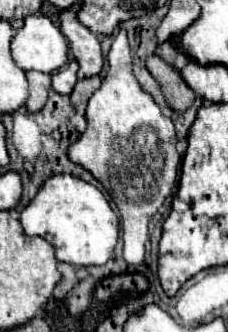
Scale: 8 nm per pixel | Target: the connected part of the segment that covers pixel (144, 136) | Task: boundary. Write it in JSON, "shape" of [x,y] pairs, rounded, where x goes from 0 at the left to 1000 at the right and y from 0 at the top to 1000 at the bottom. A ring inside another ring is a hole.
{"shape":[[[531,84],[487,133],[478,151],[478,217],[452,235],[452,253],[434,271],[408,277],[382,313],[382,386],[346,410],[338,428],[303,440],[303,476],[390,512],[478,578],[496,608],[522,627],[531,645],[531,681],[539,681],[539,777],[557,795],[618,795],[636,777],[636,741],[654,723],[654,669],[680,651],[680,639],[706,627],[724,596],[750,584],[768,548],[776,548],[776,500],[785,500],[785,464],[768,452],[776,410],[768,380],[750,355],[724,355],[680,313],[680,301],[610,259],[610,247],[583,229],[575,211],[575,145],[557,127],[557,90]]]}

